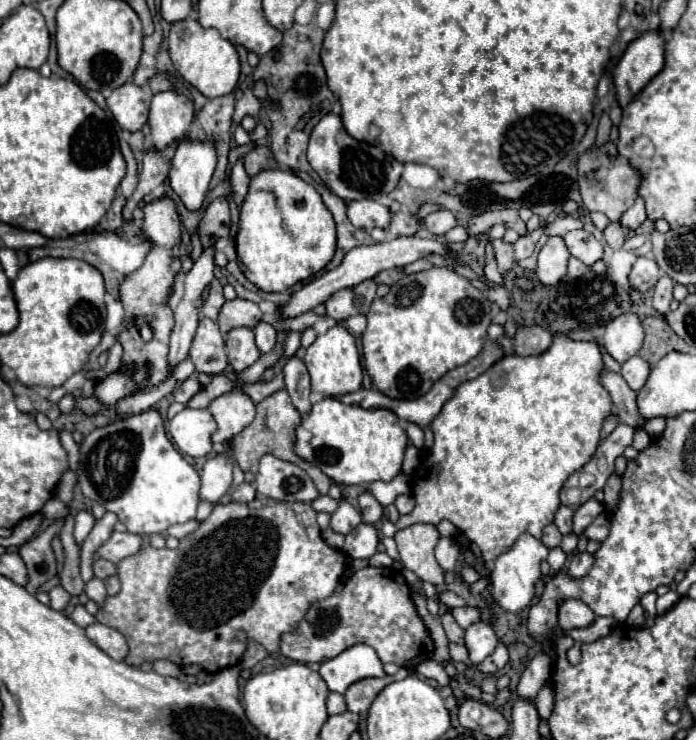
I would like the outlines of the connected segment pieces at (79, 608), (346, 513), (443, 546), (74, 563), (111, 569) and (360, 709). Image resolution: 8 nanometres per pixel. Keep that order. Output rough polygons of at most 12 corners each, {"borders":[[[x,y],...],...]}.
{"borders":[[[77,604],[69,616],[81,628],[87,628],[95,618]],[[345,500],[331,514],[331,530],[347,536],[361,514]],[[439,538],[435,558],[445,572],[455,572],[459,546],[453,538]],[[75,516],[63,522],[59,538],[65,548],[61,586],[71,596],[83,592],[79,574],[81,546],[73,538]],[[95,560],[95,578],[117,574],[115,564],[109,560]],[[401,668],[395,676],[365,678],[345,692],[347,710],[365,714],[377,694],[409,672]]]}

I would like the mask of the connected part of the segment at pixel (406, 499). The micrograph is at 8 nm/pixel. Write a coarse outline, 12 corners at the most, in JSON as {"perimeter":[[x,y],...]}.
{"perimeter":[[397,496],[395,508],[399,514],[413,510],[413,496]]}

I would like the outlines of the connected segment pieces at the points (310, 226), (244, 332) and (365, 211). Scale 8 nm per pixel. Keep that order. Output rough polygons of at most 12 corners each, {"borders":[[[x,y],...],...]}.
{"borders":[[[263,170],[241,204],[241,272],[263,292],[315,276],[337,248],[321,194]],[[251,328],[225,334],[225,352],[235,372],[261,356]],[[375,200],[347,202],[355,228],[387,228],[389,208]]]}

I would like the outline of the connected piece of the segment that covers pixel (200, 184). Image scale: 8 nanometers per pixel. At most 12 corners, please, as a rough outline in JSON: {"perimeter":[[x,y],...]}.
{"perimeter":[[215,144],[177,146],[169,186],[199,210],[217,164]]}

